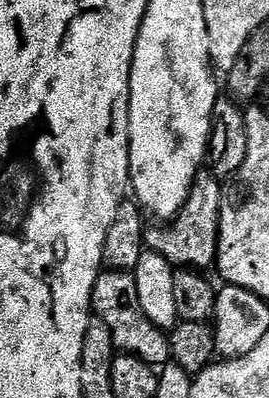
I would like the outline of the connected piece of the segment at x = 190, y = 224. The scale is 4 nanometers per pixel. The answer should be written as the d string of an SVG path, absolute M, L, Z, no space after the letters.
M208 168L199 169L197 178L190 188L190 196L185 206L175 216L172 223L154 224L145 244L151 251L158 252L175 268L210 267L217 261L219 210L222 208L224 188L213 171Z

